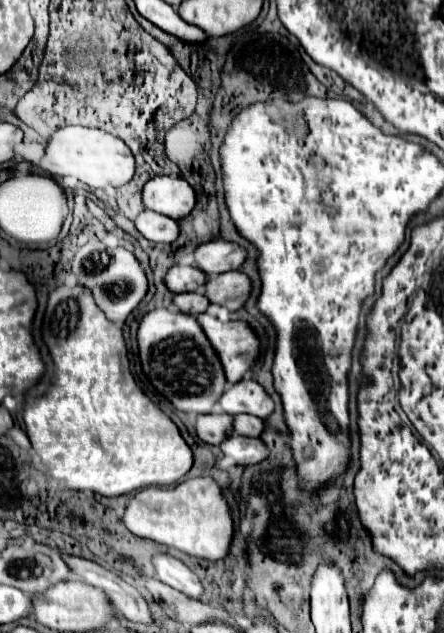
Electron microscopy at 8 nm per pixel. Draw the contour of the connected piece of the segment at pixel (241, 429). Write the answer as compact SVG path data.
M251 414L233 416L233 432L239 436L259 436L263 430L263 420Z

